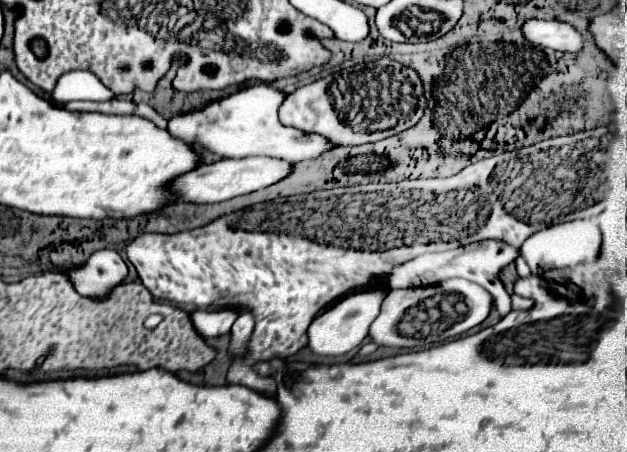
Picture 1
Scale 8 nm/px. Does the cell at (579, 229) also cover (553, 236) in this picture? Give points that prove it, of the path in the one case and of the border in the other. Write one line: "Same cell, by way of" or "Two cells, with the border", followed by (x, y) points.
Same cell, by way of (566, 236)

